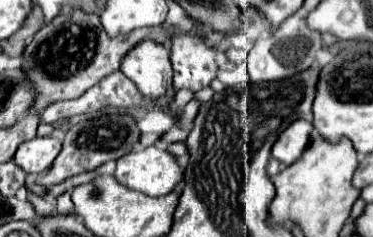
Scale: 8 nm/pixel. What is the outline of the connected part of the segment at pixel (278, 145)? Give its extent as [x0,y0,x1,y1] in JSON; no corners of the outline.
[271,119,313,165]

